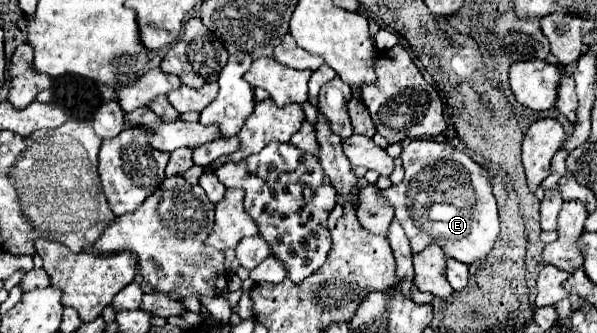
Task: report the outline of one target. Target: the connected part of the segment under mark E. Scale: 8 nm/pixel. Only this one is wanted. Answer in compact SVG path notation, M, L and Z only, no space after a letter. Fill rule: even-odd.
M404 140L400 156L406 176L400 184L382 190L382 194L394 206L394 218L402 224L412 244L412 252L416 254L436 242L446 256L456 258L458 262L472 264L474 260L484 258L500 234L498 210L488 172L462 150L436 140ZM454 168L458 170L458 180L432 180L442 178L442 174L450 174L452 178Z

